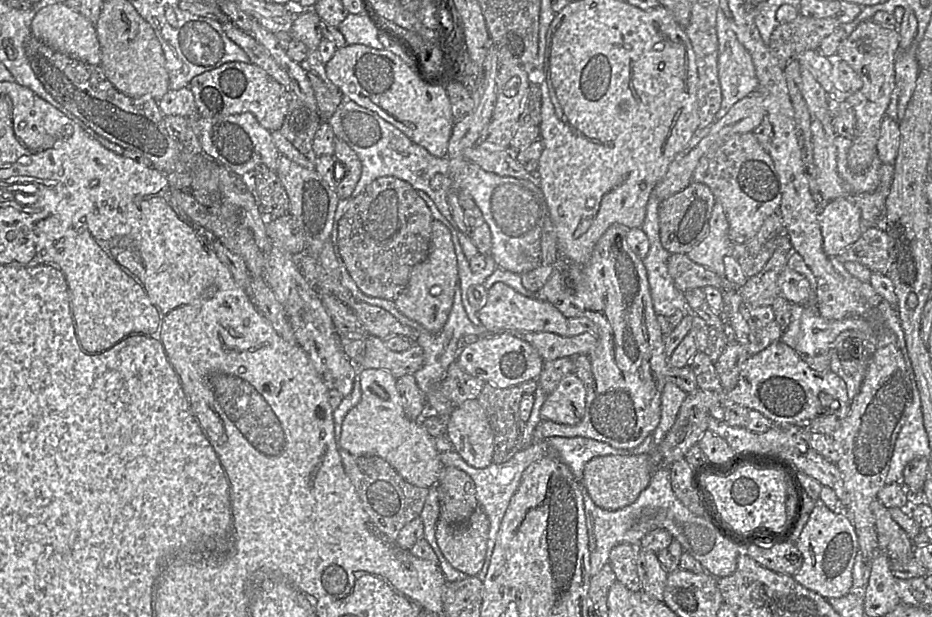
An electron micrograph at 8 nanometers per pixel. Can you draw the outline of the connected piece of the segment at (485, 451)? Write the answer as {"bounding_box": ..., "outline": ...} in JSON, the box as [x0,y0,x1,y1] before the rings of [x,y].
{"bounding_box":[446,400,494,468],"outline":[[[467,400],[455,407],[446,420],[446,435],[453,450],[470,466],[486,468],[491,465],[494,435],[482,405]]]}

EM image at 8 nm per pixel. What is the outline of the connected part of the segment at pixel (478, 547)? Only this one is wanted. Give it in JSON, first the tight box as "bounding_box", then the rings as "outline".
{"bounding_box":[435,507,488,576],"outline":[[[478,507],[466,522],[459,525],[449,524],[440,517],[435,537],[443,556],[453,568],[468,576],[476,576],[485,563],[488,529],[488,518]]]}

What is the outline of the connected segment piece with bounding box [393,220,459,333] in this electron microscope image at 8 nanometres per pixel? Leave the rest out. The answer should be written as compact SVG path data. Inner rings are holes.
M433 220L429 253L424 261L414 266L407 286L393 301L402 314L429 332L437 333L447 322L458 283L459 269L452 235L442 222Z

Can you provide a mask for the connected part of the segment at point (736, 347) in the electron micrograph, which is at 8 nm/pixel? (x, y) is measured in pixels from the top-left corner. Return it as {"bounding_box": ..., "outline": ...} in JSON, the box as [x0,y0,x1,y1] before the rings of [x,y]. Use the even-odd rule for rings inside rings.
{"bounding_box":[714,340,749,390],"outline":[[[730,340],[719,358],[714,362],[716,373],[724,390],[733,389],[749,354],[736,340]]]}

